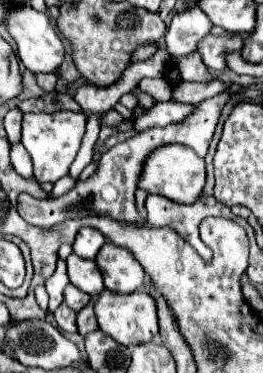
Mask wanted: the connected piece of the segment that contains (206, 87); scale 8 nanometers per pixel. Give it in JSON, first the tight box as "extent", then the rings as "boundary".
{"extent":[172,80,240,104],"boundary":[[[212,80],[208,84],[192,84],[192,82],[180,82],[174,92],[172,92],[172,100],[174,102],[188,102],[188,104],[198,104],[206,98],[212,98],[216,96],[218,92],[222,90],[232,90],[232,92],[238,92],[240,86],[238,84],[224,84],[224,82],[218,82],[218,80]]]}

